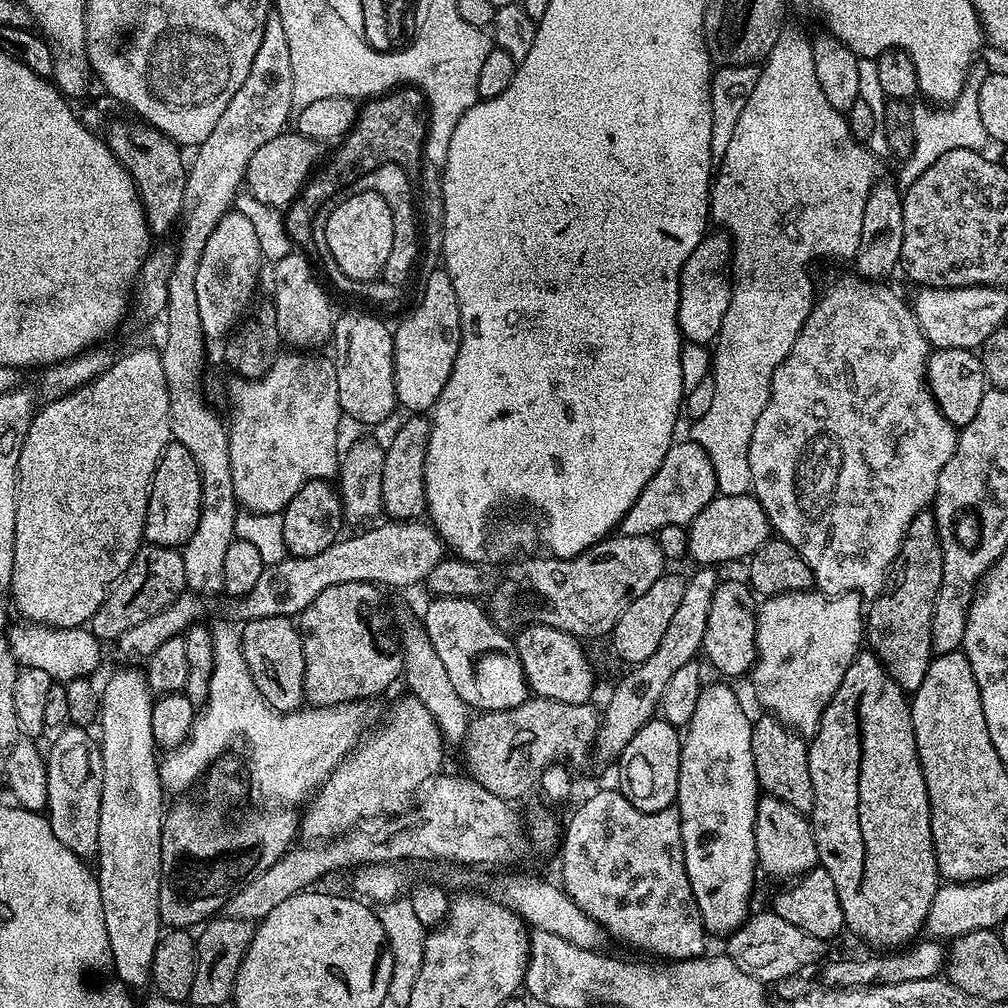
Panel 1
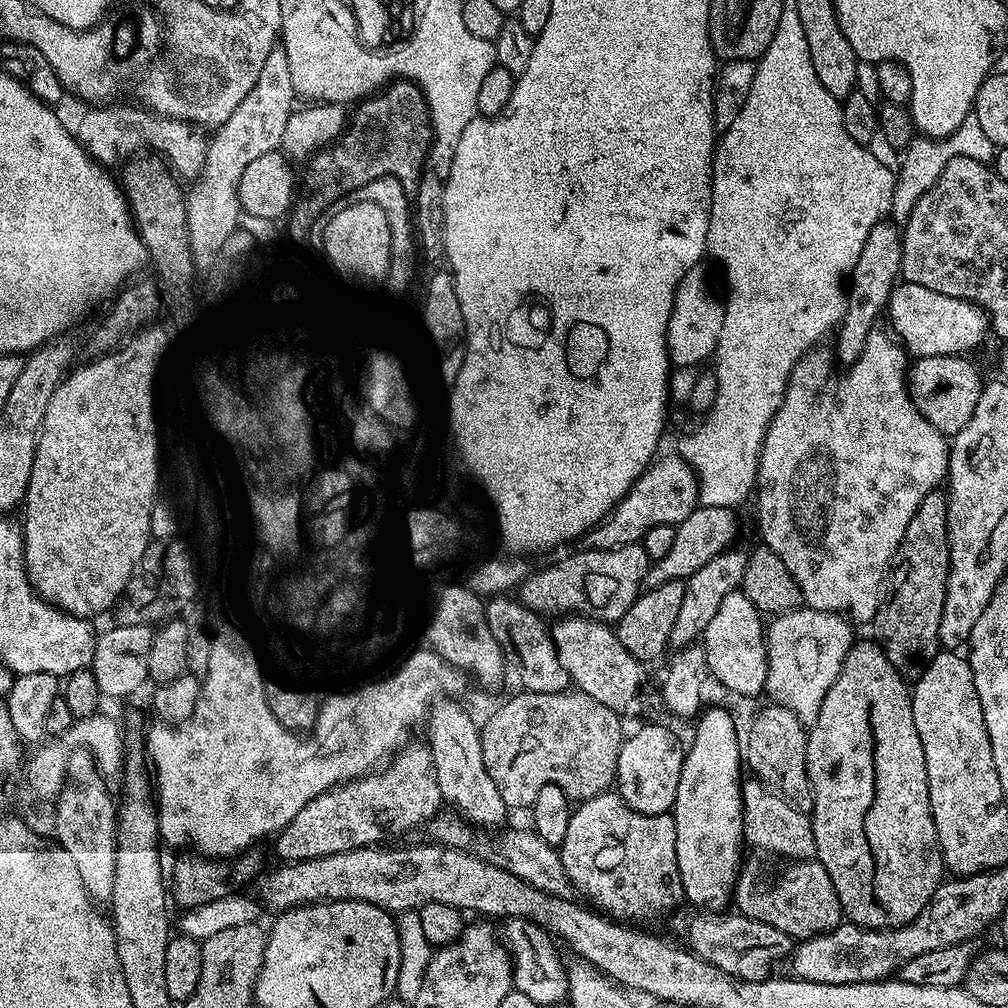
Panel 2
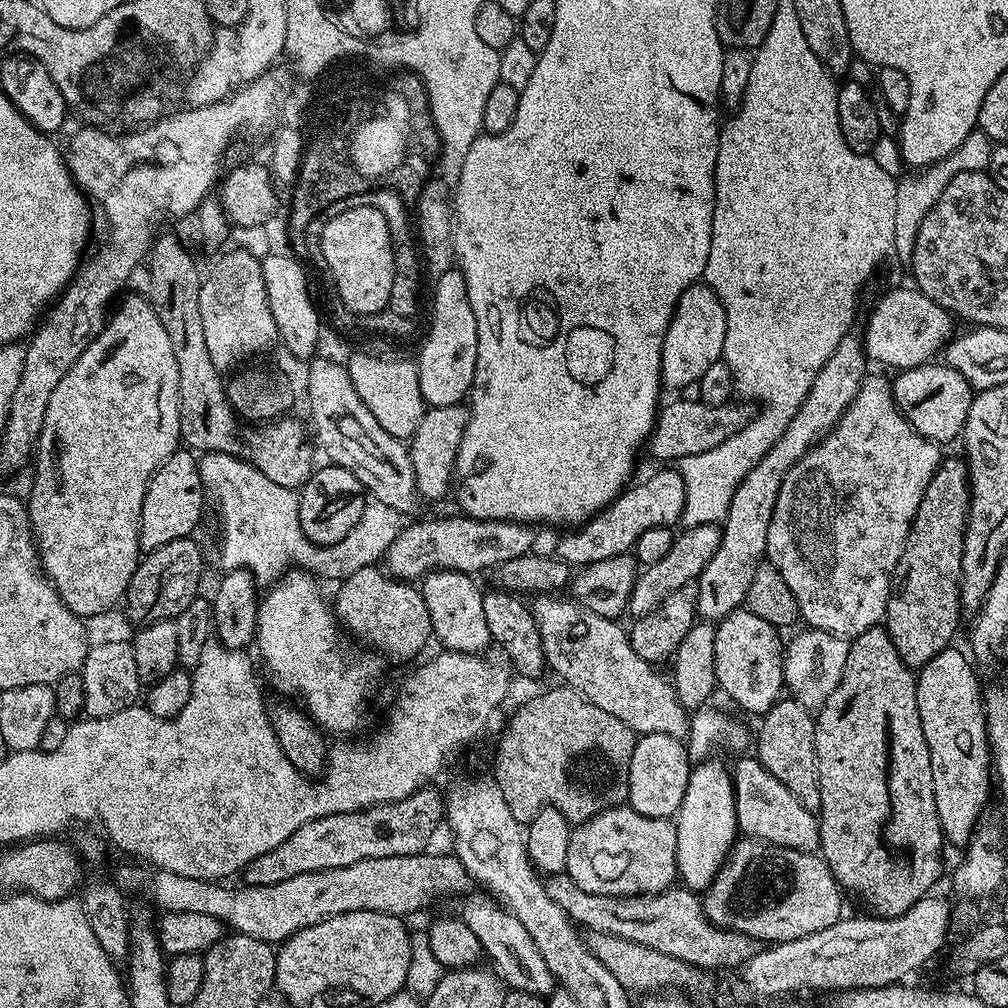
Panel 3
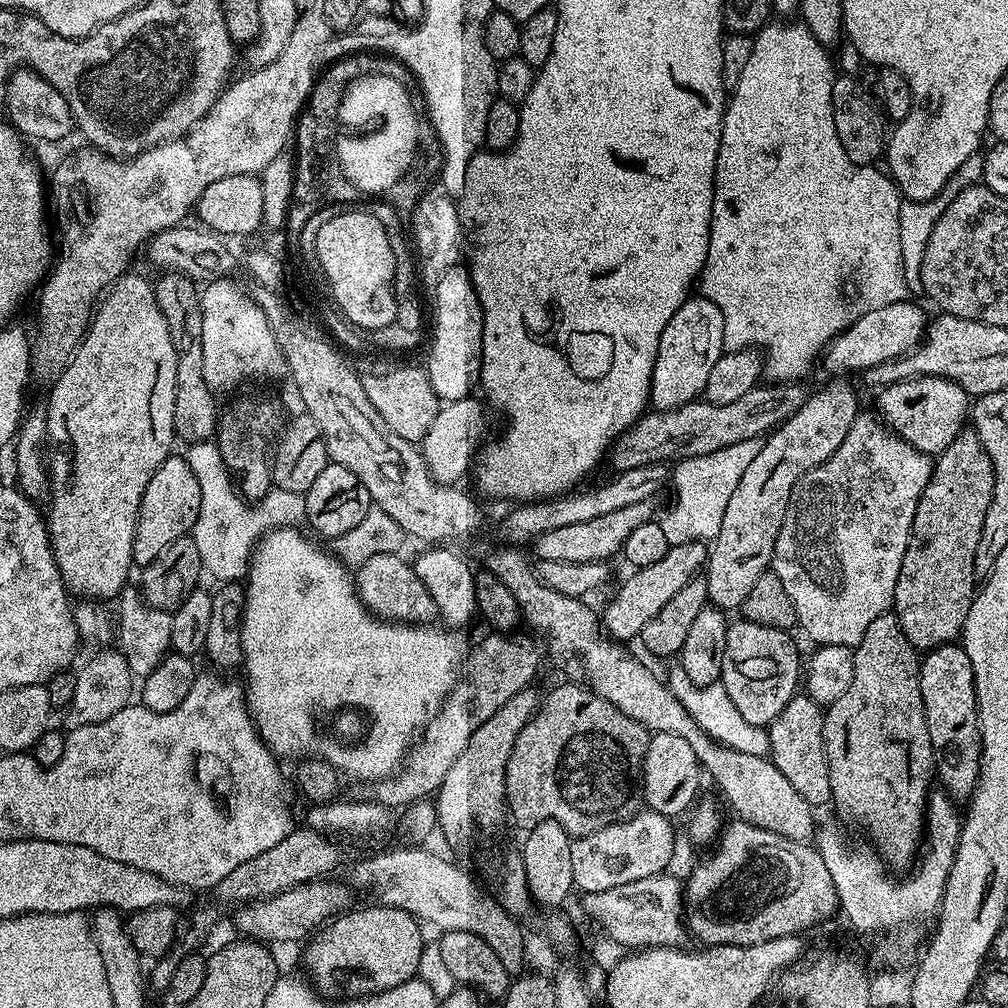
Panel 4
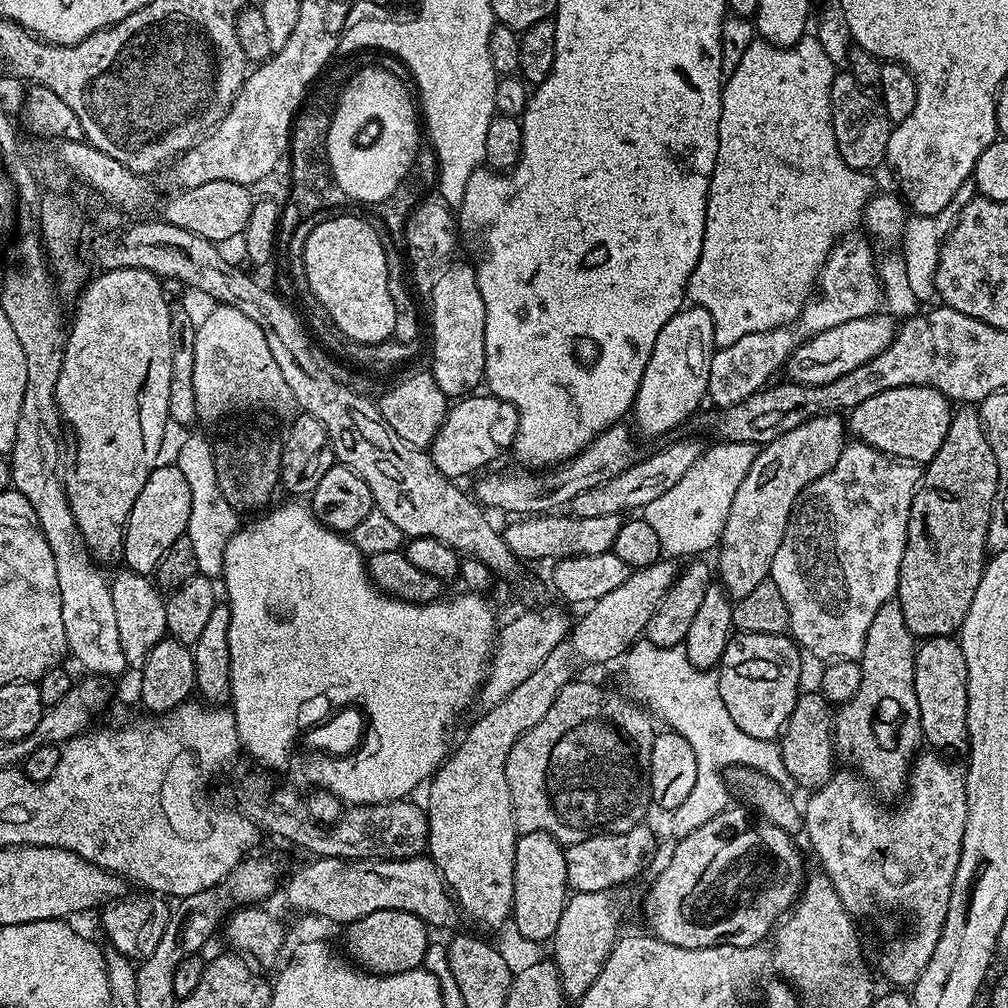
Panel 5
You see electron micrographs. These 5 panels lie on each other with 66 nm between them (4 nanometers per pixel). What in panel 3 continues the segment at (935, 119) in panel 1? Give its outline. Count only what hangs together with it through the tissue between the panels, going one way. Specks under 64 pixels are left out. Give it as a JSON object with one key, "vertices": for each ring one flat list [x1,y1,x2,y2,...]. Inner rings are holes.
{"vertices":[[979,130,971,132,957,152,951,152,948,157,939,160,937,164,930,164,927,168,917,171,909,180,901,179,897,183,896,205,894,206,895,259,900,259,904,266,911,265,914,240,918,238,918,226,922,226,922,218,926,218,934,202,938,202,942,190,946,190,946,186,955,176,963,172,985,171,990,162,993,147,993,141,989,140,983,132]]}

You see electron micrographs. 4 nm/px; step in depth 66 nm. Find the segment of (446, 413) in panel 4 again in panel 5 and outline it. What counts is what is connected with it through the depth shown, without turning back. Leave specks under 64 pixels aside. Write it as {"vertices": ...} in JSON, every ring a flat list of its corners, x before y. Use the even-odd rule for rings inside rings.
{"vertices":[[469,394,449,407,446,418,432,439,430,455,434,466,451,481,487,469,504,451,511,449,518,434,518,410,510,402,491,394]]}

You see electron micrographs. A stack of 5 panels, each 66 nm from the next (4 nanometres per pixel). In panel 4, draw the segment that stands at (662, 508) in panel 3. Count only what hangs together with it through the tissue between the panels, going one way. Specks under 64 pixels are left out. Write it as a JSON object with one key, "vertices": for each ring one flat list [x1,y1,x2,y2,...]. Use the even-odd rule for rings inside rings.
{"vertices":[[651,499,640,501,636,504,630,504,630,506,624,506,620,510,603,514,603,516,597,516,592,520,570,524,570,526,556,528,552,532,545,533,535,541,534,547,536,547,537,557,540,560,548,561,609,561,610,556,621,553,627,535,635,527,653,519,655,513,653,504]]}

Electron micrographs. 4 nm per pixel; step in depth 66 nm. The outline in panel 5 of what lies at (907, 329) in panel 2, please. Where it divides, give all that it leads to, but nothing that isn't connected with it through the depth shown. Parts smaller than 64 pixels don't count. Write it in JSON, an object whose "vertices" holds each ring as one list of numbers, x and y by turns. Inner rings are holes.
{"vertices":[[877,314,866,318,854,318,850,322,842,322,842,326,834,326,830,330,822,330,817,336,811,336,803,344,799,344,784,363,783,375,791,383,806,386,822,386,834,382,834,378,842,378,842,374,850,374,850,370,862,366,862,362,870,362,890,346,896,337,897,321,888,314]]}

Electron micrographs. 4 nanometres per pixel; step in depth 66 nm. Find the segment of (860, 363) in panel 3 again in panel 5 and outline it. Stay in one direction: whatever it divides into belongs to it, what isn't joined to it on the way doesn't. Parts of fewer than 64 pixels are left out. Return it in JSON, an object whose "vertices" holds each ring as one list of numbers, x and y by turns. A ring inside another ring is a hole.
{"vertices":[[827,412,825,416,815,416,806,422,802,422,794,430,786,430,786,434,782,434,778,438,774,438,774,442,763,445,763,447,757,451,756,457,754,458,754,466,750,466,749,472,746,473,746,478,742,478,742,483,739,484,738,490,734,493,734,502,730,502,730,515,726,518,726,526,722,530,722,538,718,545,718,553,720,552,720,557,717,558,716,564,714,560,714,568,718,573,719,583,723,584,725,590,727,590,728,595,732,597,733,601,746,598,746,594,750,594,750,590,754,590,754,586,758,586,758,582,762,582,763,580,771,577,774,554,778,554,778,546,782,546,782,534,786,534,786,522,790,518,793,506,796,505,796,499,800,497,802,490,806,486,810,486,810,482,814,482,814,478,822,478,822,474,826,474,831,468,835,468,838,458,842,454,845,443,845,417,834,412]]}

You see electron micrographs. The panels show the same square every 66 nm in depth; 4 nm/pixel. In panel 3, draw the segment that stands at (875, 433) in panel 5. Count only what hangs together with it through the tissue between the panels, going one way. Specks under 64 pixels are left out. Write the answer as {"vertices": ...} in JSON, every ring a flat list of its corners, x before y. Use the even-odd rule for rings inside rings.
{"vertices":[[929,362,903,369,897,376,900,377,894,380,896,406,918,434,938,445,947,446,955,436,957,439,963,433,974,389,958,370,943,362]]}

